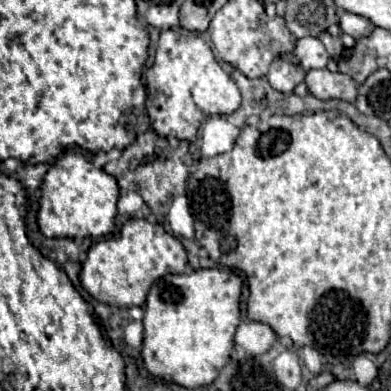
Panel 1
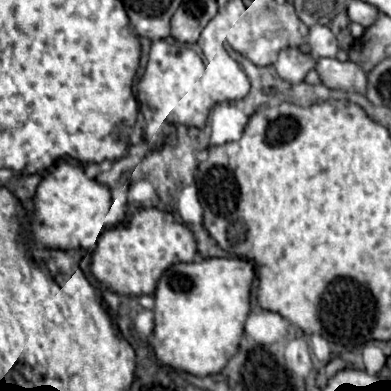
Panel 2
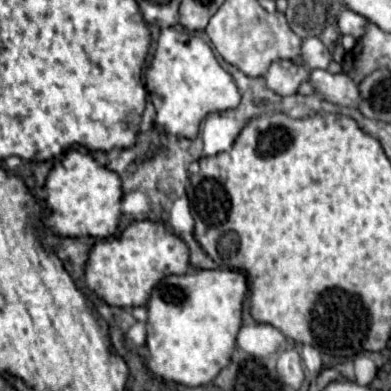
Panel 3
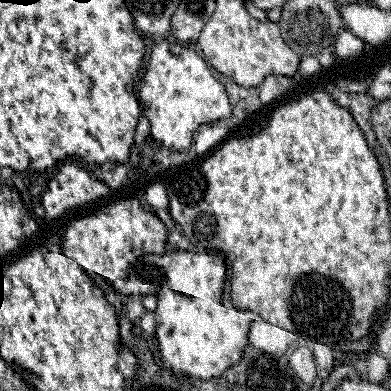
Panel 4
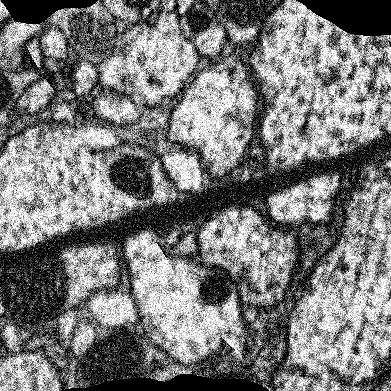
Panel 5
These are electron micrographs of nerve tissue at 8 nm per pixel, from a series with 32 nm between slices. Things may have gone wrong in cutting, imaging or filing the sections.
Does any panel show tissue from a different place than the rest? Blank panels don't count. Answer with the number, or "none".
none

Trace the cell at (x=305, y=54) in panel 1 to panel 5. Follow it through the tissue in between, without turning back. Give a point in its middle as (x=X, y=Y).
(x=84, y=75)

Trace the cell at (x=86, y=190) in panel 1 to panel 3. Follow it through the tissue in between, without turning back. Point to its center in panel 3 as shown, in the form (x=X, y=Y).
(x=85, y=200)

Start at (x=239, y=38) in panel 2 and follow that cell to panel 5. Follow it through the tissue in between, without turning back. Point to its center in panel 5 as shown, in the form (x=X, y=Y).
(x=147, y=63)

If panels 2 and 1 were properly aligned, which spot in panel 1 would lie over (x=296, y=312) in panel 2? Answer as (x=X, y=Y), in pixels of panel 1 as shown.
(x=287, y=324)

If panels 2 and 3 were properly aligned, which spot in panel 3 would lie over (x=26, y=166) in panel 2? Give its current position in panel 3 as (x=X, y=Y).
(x=35, y=154)

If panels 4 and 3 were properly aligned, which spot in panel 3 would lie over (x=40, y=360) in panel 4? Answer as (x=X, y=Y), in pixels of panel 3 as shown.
(x=31, y=369)

